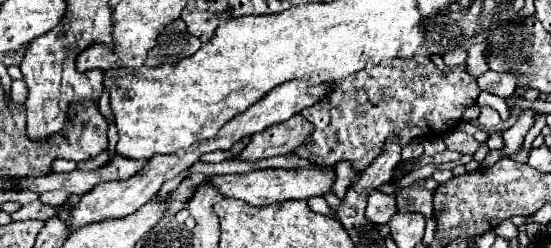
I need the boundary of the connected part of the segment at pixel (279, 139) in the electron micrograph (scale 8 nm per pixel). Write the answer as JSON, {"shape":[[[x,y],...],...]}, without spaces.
{"shape":[[[297,113],[283,123],[267,127],[261,133],[255,133],[243,149],[243,153],[239,155],[239,159],[257,161],[275,155],[289,155],[307,139],[307,135],[311,135],[311,131],[313,125],[301,113]]]}

